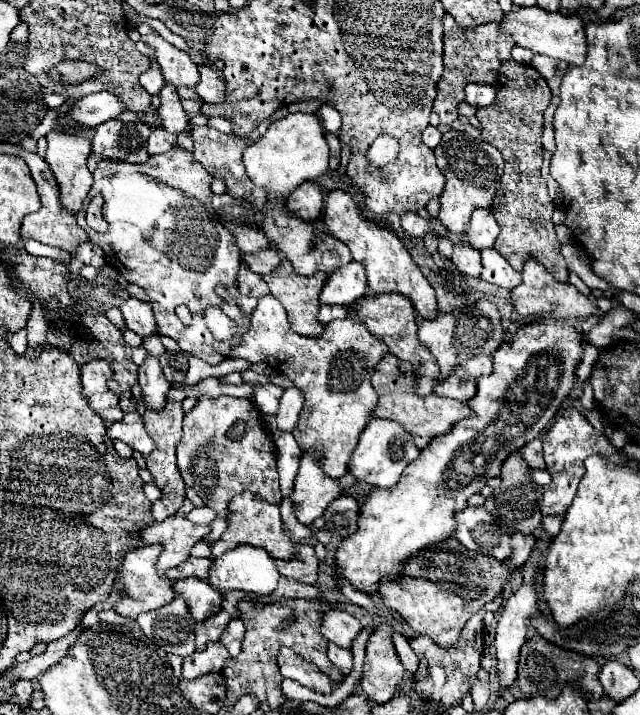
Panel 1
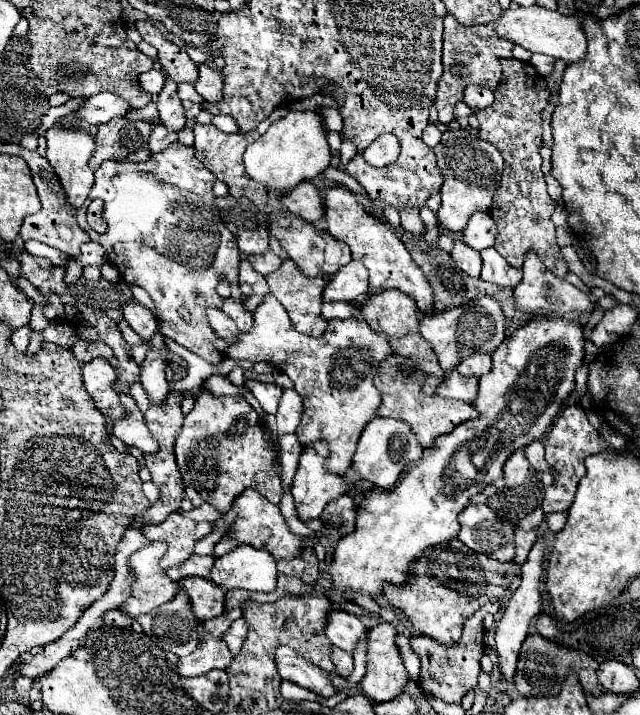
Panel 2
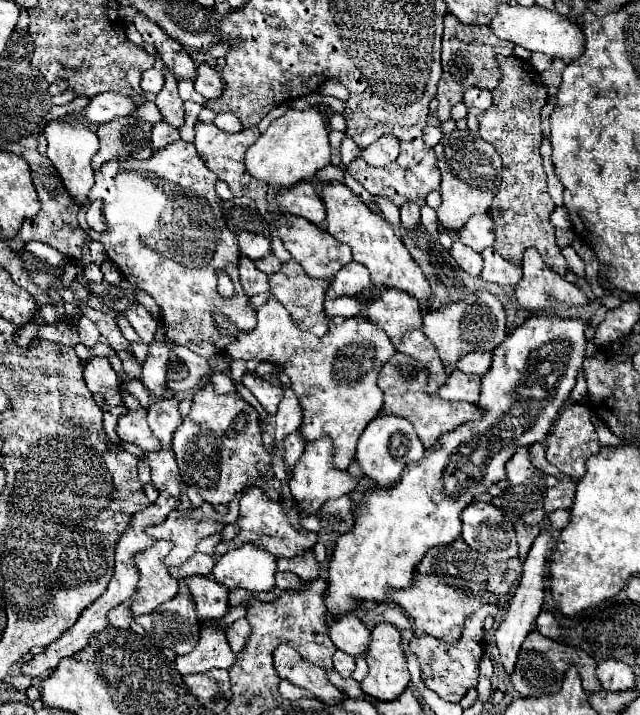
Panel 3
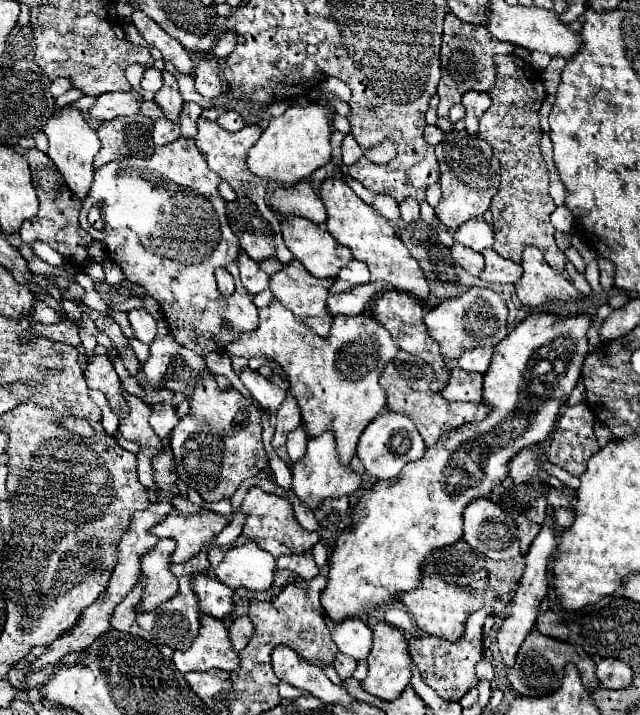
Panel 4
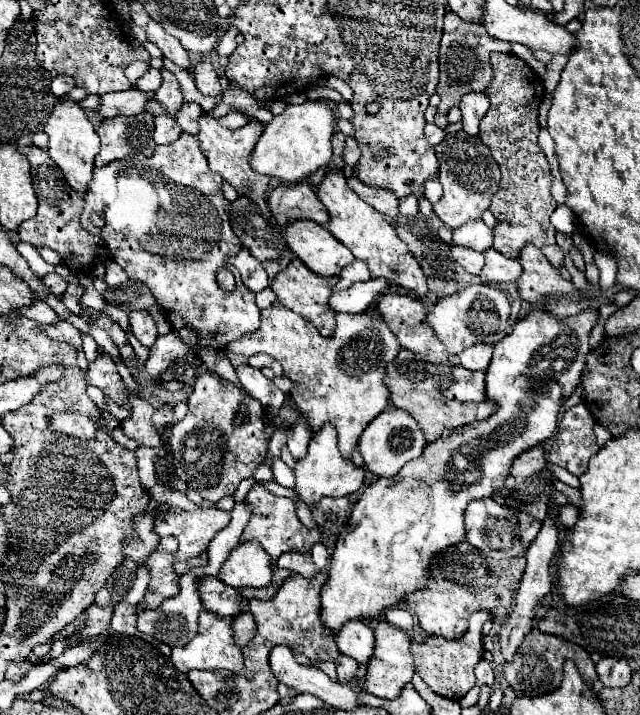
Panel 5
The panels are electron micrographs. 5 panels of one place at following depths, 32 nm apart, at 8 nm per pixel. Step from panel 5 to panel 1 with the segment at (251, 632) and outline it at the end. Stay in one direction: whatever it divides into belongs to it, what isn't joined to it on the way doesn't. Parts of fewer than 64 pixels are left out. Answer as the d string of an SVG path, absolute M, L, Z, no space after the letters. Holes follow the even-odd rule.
M236 618L236 620L230 620L228 628L224 630L224 634L220 638L224 642L224 646L228 648L228 652L230 652L232 658L236 658L240 654L240 646L242 646L244 632L246 632L246 626L244 626L242 618Z

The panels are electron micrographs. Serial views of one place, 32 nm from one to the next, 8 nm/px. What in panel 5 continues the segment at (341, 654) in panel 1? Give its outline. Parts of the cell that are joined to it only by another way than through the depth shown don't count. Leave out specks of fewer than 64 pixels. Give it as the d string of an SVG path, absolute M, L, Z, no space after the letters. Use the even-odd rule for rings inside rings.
M340 654L336 658L336 668L338 668L338 680L340 682L350 682L356 678L356 672L358 672L358 662Z

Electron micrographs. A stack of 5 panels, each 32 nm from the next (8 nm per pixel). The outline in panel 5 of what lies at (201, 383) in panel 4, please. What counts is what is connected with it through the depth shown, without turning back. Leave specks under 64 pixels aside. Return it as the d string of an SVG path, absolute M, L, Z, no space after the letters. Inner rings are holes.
M204 370L196 376L194 390L186 400L188 404L188 414L182 422L176 422L172 426L172 436L168 440L170 444L170 454L172 454L172 464L176 474L188 484L188 488L196 490L204 500L208 502L218 502L226 494L234 494L238 484L244 478L252 478L252 472L258 464L264 462L266 458L266 412L264 406L248 396L242 388L236 384L222 380L216 372Z

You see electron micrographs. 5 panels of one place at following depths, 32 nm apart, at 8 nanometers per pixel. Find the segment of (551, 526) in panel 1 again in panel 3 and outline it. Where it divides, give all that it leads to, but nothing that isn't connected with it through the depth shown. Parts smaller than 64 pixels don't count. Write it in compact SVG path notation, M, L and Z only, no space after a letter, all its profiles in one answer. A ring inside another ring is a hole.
M554 510L550 516L550 526L552 528L566 528L566 524L570 524L570 510Z

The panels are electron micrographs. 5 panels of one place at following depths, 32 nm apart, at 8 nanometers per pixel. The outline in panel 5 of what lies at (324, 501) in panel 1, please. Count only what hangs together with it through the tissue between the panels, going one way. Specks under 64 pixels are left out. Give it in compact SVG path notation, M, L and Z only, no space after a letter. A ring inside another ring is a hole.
M324 424L310 440L308 454L296 464L296 492L308 506L316 504L322 496L348 496L364 484L364 468L356 466L350 458L344 458L338 448L338 434L332 424Z

